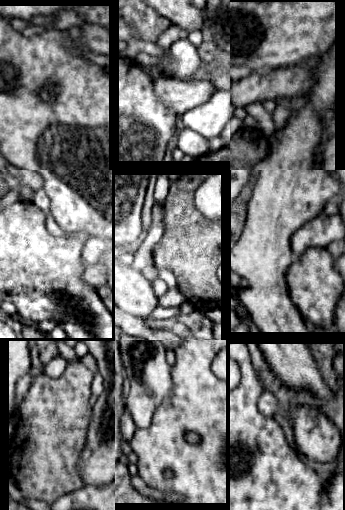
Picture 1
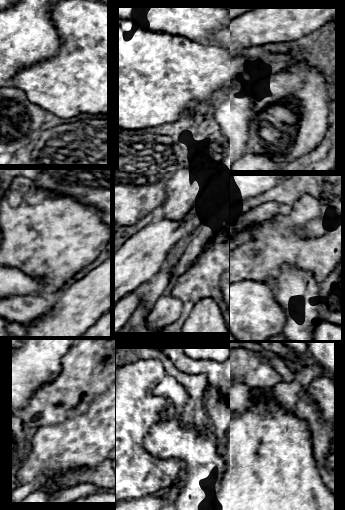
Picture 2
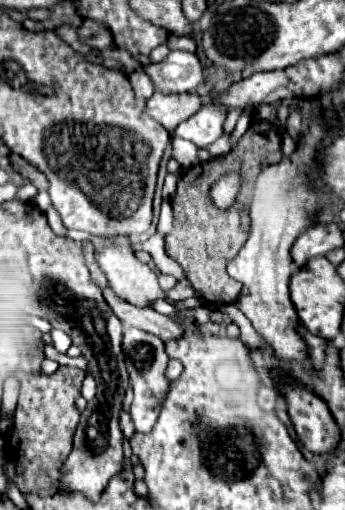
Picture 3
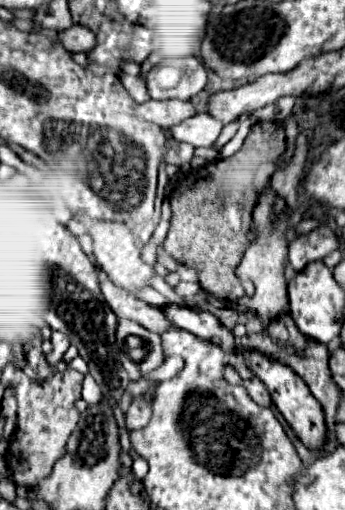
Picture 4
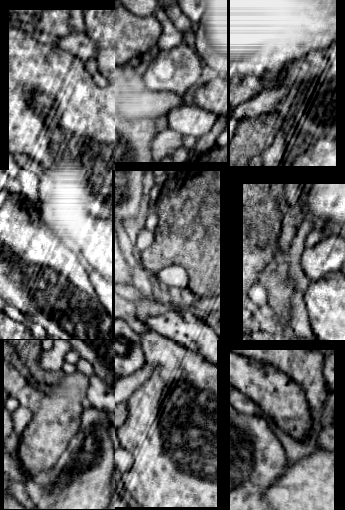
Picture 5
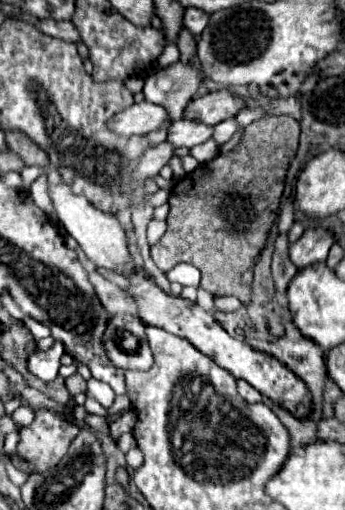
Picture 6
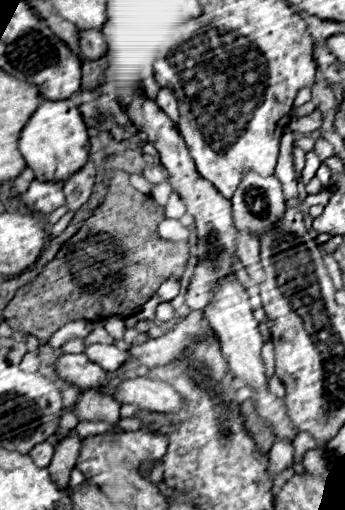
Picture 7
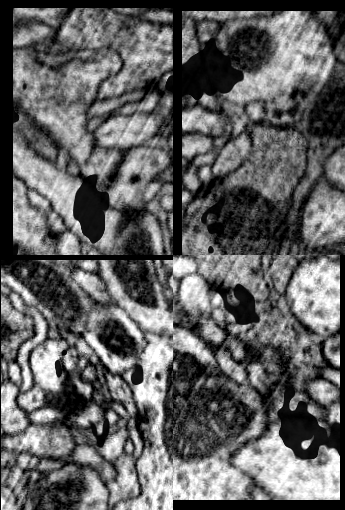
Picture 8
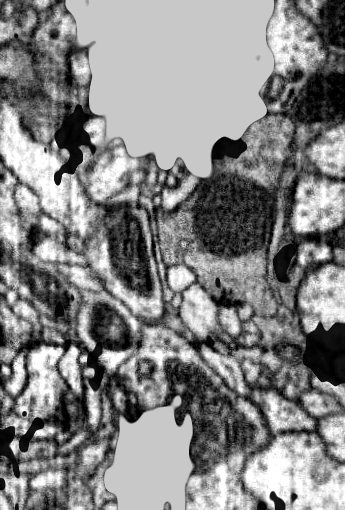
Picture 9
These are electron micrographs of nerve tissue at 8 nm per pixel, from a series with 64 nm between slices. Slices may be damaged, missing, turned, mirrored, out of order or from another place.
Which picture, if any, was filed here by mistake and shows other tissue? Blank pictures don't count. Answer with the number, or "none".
2

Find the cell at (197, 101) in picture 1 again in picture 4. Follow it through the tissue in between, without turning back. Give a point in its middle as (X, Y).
(166, 113)

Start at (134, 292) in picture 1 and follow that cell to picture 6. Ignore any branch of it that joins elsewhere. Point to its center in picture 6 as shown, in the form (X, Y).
(104, 242)

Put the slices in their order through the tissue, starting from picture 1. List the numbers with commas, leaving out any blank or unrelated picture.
1, 3, 4, 5, 6, 7, 8, 9

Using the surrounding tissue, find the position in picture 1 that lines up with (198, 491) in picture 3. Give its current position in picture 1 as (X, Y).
(194, 484)

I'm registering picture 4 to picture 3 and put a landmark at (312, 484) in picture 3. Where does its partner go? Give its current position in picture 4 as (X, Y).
(308, 487)

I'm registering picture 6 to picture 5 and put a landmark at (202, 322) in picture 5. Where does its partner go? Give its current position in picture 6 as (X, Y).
(214, 320)

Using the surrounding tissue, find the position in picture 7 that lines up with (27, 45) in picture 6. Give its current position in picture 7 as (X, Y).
(215, 505)

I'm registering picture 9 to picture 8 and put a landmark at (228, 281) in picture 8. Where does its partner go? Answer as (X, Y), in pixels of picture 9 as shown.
(229, 292)

